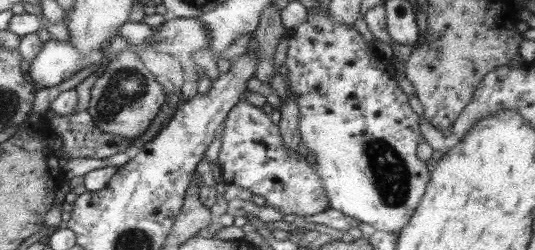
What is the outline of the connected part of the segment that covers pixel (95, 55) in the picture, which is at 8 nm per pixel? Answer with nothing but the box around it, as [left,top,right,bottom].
[26,40,104,90]

